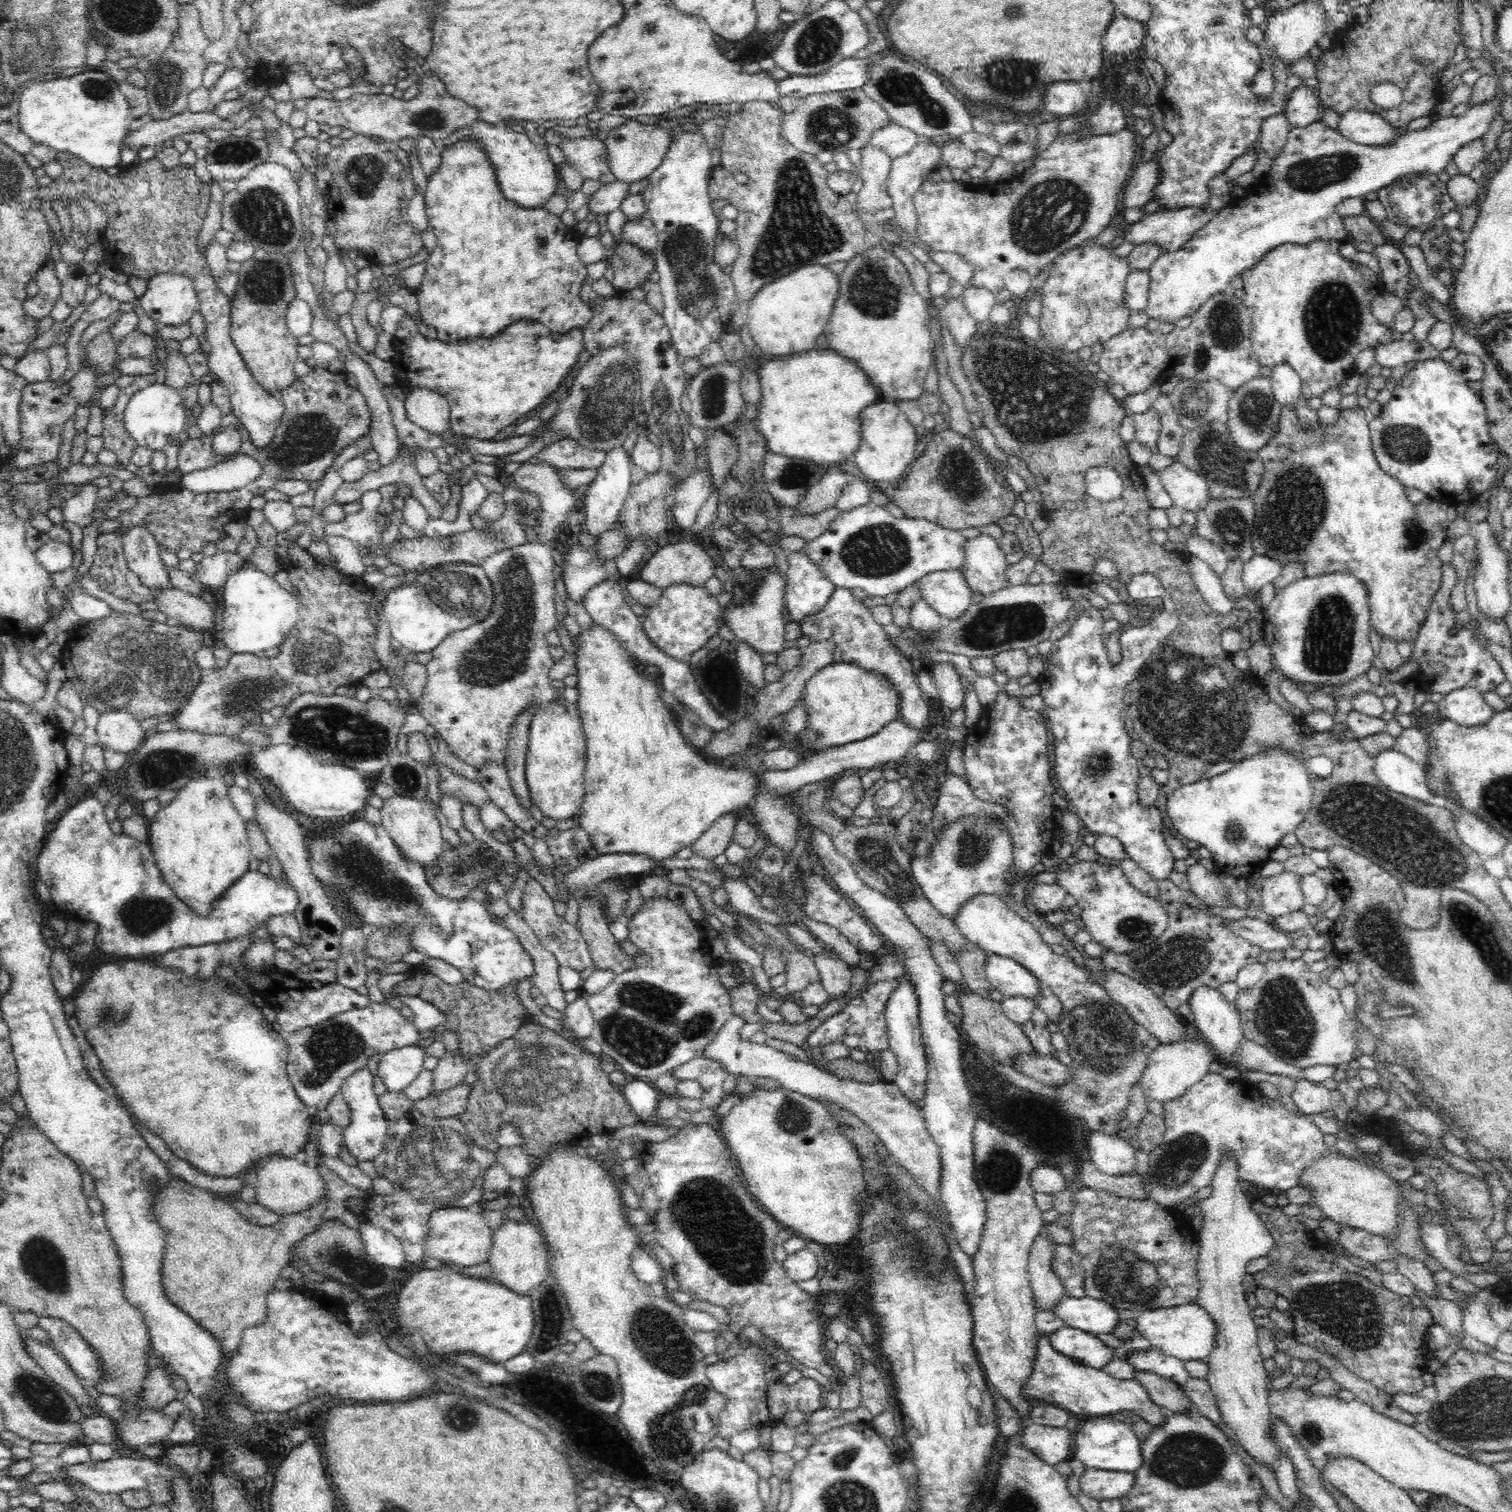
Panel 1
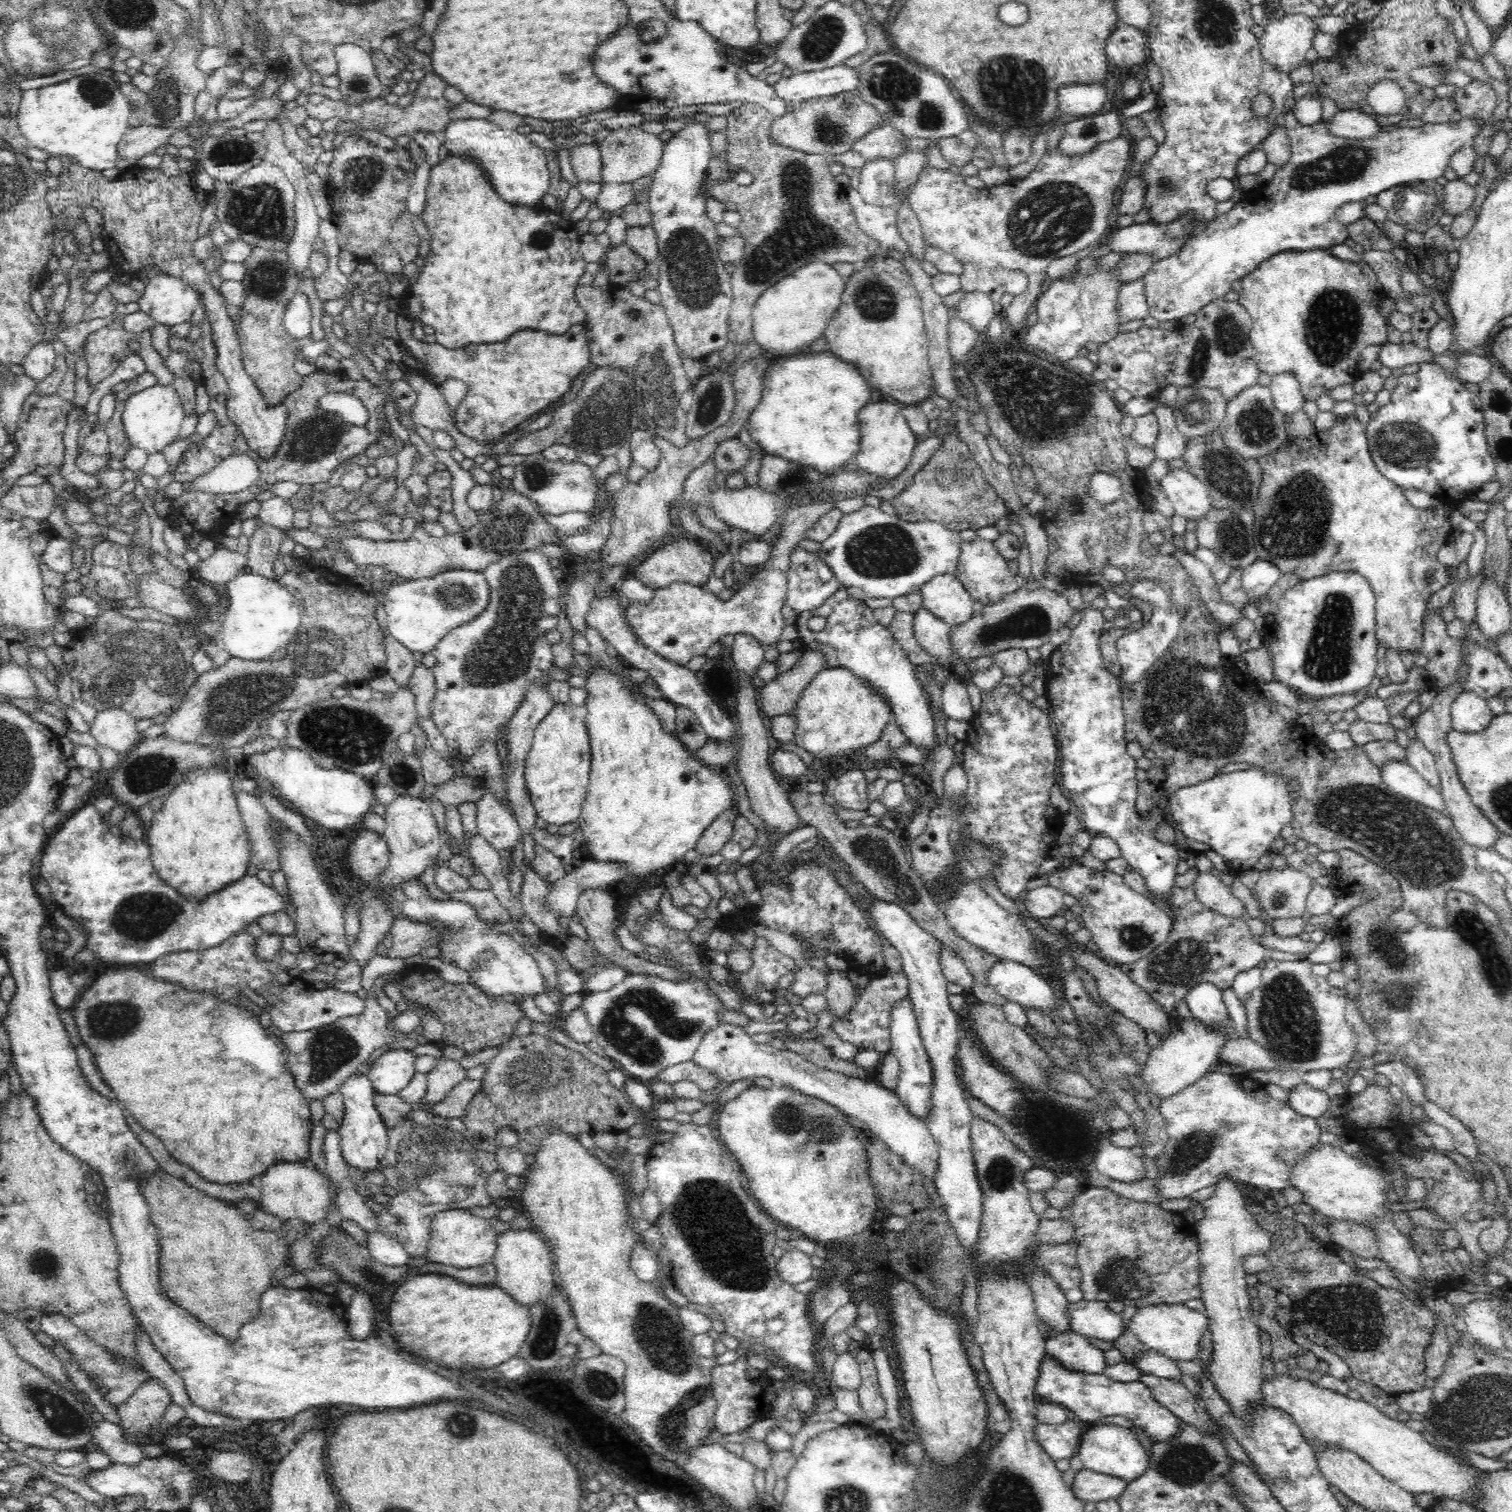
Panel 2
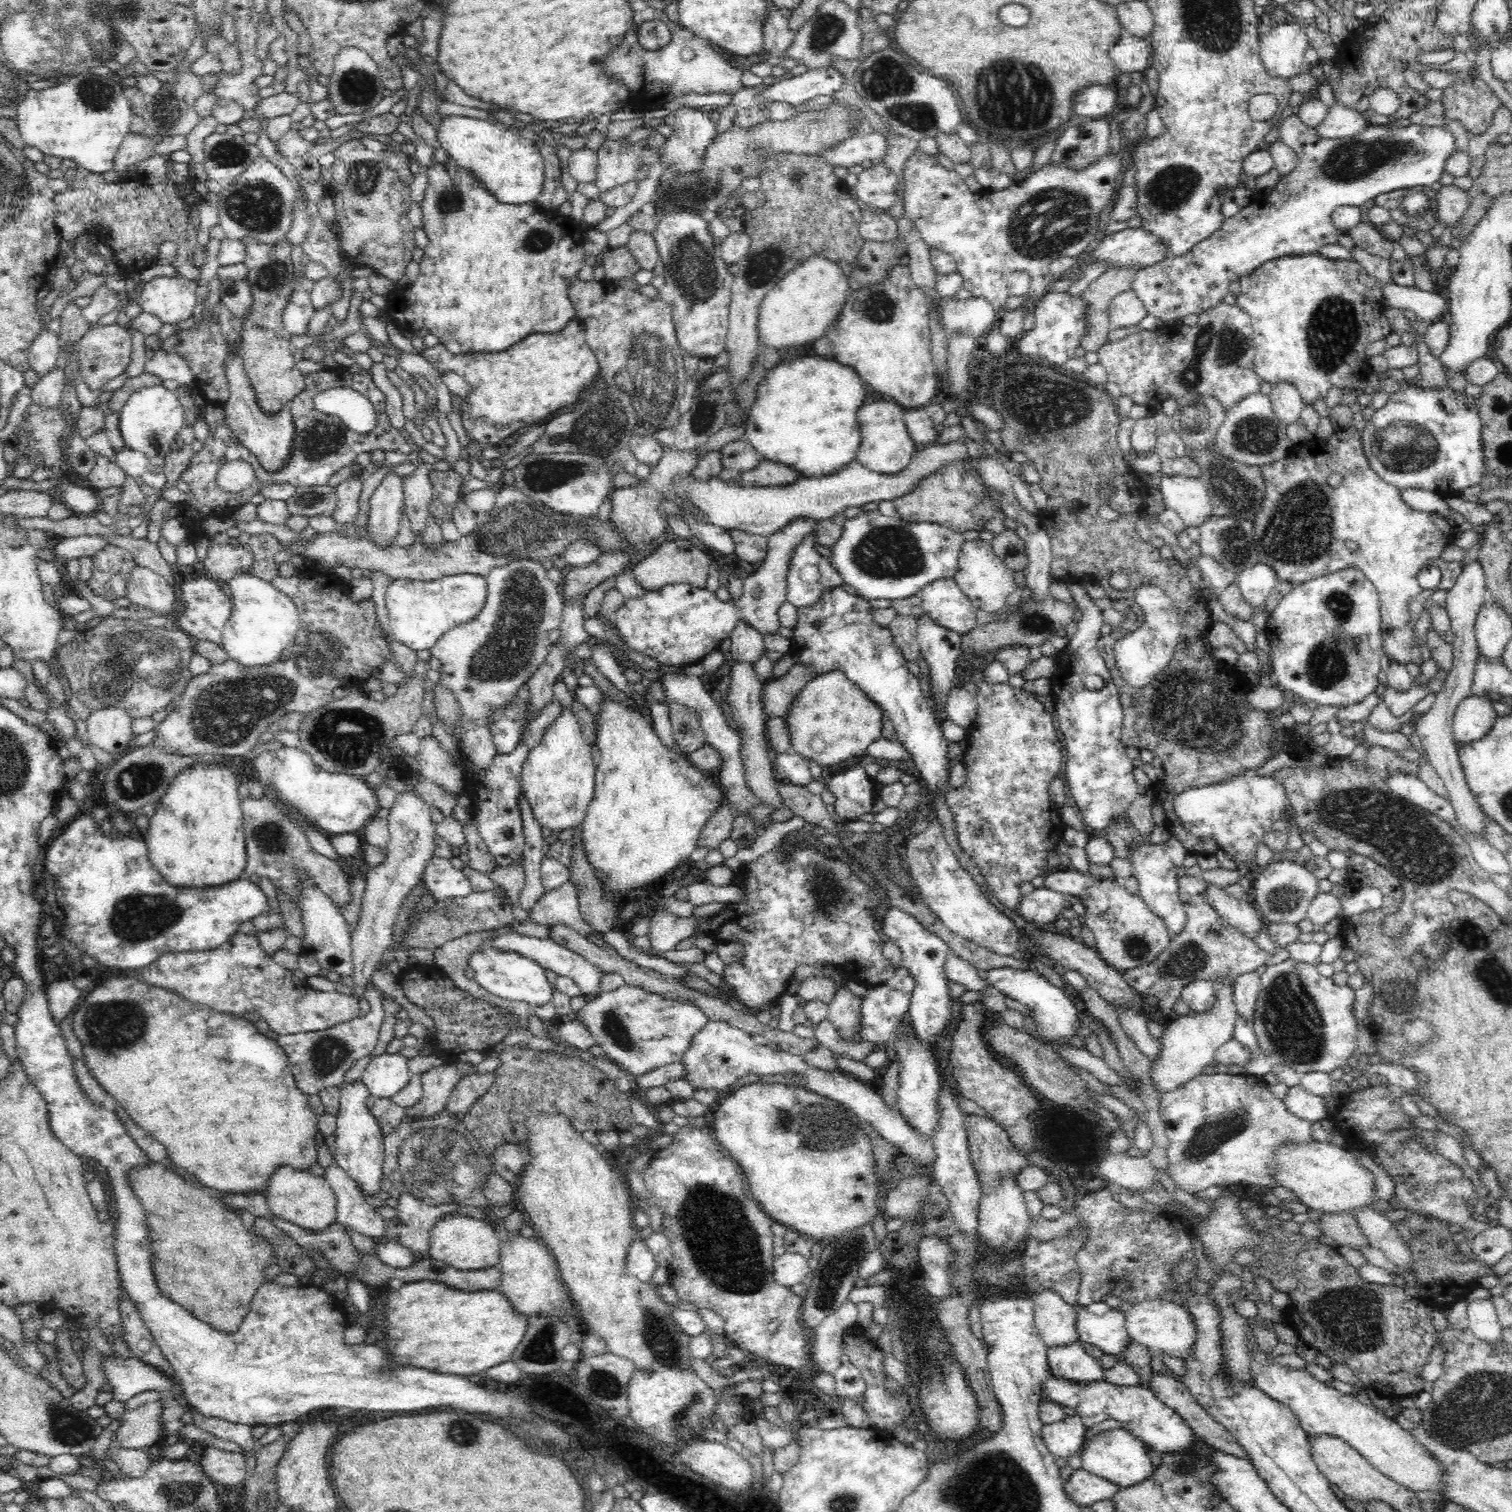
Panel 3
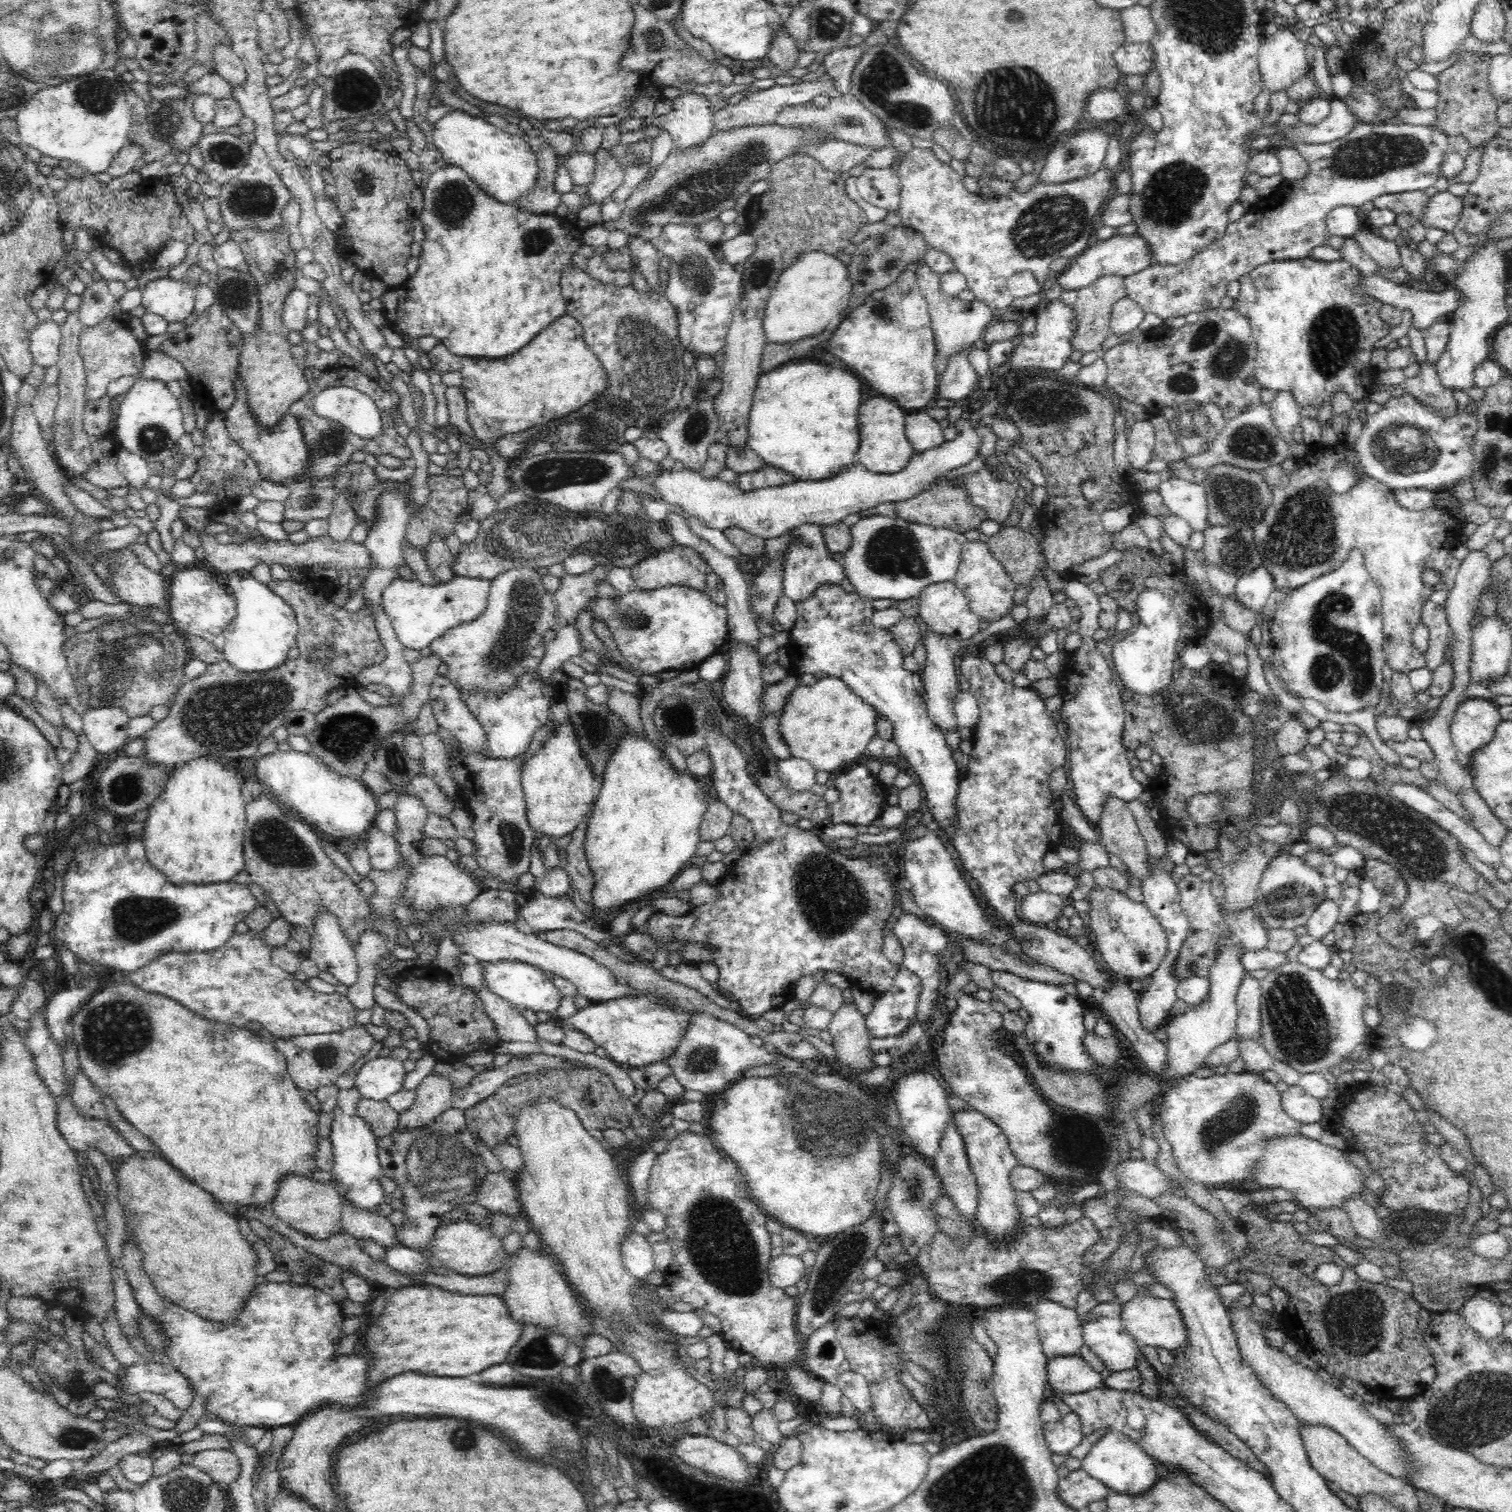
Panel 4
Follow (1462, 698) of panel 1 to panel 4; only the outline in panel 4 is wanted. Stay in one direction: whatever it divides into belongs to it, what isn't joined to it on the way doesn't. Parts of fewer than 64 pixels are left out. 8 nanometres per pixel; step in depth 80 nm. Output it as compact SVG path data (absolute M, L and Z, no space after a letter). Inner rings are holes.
M1472 697L1459 704L1450 722L1450 733L1453 739L1453 746L1456 749L1456 759L1458 759L1460 767L1466 770L1467 774L1469 774L1469 760L1471 756L1475 755L1478 749L1484 748L1486 744L1490 744L1490 740L1494 738L1496 727L1501 720L1501 714L1494 700Z

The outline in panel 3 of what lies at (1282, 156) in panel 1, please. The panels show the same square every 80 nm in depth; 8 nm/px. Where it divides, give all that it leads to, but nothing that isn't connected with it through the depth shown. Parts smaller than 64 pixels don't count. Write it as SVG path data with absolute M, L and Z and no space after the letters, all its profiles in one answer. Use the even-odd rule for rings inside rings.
M1292 114L1278 124L1278 139L1297 154L1297 165L1288 173L1279 176L1276 186L1268 194L1255 193L1255 201L1240 207L1230 218L1225 218L1218 230L1199 240L1182 256L1172 256L1149 267L1140 268L1132 280L1132 289L1144 303L1147 314L1162 321L1182 319L1188 314L1200 314L1203 310L1217 305L1228 294L1231 282L1238 282L1262 264L1282 256L1306 256L1318 252L1324 245L1338 242L1342 231L1332 223L1332 212L1339 206L1362 207L1368 200L1399 188L1428 186L1439 180L1445 172L1445 160L1456 151L1456 138L1445 126L1369 125L1366 129L1346 137L1324 138Z

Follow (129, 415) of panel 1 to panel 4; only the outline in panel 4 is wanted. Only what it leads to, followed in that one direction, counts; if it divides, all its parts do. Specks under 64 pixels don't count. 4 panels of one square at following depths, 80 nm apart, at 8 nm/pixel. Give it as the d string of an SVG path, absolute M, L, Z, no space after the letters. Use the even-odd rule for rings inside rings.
M153 378L138 379L118 406L114 433L120 448L142 456L148 463L163 463L172 458L172 448L186 433L179 399L166 387L166 382Z

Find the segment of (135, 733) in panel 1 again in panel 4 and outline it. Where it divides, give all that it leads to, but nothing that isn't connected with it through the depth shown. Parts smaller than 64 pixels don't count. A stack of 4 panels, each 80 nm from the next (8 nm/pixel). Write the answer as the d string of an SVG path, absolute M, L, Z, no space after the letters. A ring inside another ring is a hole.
M90 708L82 716L83 730L96 752L120 753L128 740L130 719L120 708Z

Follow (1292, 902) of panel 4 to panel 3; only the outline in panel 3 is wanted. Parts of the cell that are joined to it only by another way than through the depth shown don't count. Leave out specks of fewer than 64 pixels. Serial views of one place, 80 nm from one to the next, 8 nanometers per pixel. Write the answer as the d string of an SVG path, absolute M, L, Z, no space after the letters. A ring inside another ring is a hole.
M1276 857L1266 865L1266 868L1264 867L1264 870L1258 874L1258 878L1255 880L1254 884L1252 884L1250 904L1260 912L1265 922L1305 925L1308 907L1319 891L1318 881L1319 879L1309 870L1292 862L1291 859L1289 861L1282 861L1279 857Z

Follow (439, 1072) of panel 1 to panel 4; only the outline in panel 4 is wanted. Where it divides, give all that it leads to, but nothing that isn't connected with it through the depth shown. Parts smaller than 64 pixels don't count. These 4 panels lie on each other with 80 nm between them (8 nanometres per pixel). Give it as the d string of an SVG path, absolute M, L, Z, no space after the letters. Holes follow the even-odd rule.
M430 1073L415 1088L414 1104L400 1113L396 1131L410 1129L431 1123L439 1114L451 1107L453 1097L449 1076Z

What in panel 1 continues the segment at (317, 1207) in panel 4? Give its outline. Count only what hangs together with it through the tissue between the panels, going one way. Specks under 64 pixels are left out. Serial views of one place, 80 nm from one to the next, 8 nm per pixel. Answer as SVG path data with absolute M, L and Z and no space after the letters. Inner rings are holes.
M274 1155L266 1164L258 1168L256 1194L257 1201L271 1212L283 1218L290 1214L300 1214L308 1210L319 1198L326 1195L324 1180L316 1167L308 1166L301 1158L299 1161L291 1157Z

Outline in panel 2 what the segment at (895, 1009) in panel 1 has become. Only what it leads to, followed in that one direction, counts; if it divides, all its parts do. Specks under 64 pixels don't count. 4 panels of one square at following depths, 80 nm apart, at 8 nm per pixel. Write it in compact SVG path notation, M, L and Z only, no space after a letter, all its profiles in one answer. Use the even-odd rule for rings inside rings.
M909 996L902 998L900 1002L896 1002L896 1006L892 1008L890 1015L890 1052L896 1056L900 1064L900 1075L895 1086L896 1095L910 1113L924 1119L927 1122L927 1116L931 1099L931 1088L934 1083L934 1073L932 1073L932 1064L930 1057L923 1045L922 1037L918 1028L918 1021L912 1007Z

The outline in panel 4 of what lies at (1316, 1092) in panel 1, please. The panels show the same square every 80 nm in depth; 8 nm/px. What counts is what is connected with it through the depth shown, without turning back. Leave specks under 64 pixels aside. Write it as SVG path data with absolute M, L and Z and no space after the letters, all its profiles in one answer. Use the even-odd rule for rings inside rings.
M1298 1084L1281 1094L1281 1103L1286 1114L1302 1124L1314 1124L1323 1117L1320 1099L1308 1095Z

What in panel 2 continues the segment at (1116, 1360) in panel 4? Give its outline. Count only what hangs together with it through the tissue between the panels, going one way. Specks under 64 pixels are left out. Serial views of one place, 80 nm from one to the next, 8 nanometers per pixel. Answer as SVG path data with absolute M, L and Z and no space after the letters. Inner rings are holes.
M1082 1299L1066 1308L1071 1329L1088 1339L1100 1338L1114 1345L1126 1328L1122 1315L1114 1313L1106 1301Z

